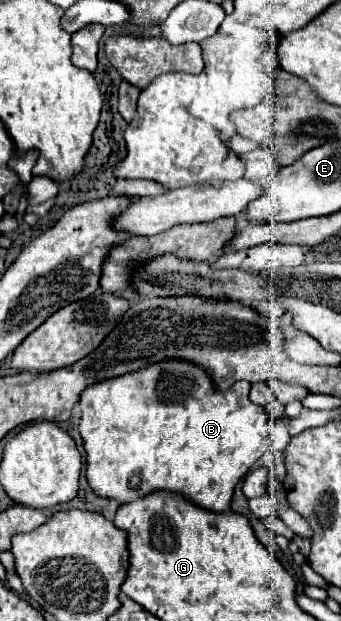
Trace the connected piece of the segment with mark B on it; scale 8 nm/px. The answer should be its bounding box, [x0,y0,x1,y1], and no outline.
[79,362,273,512]

